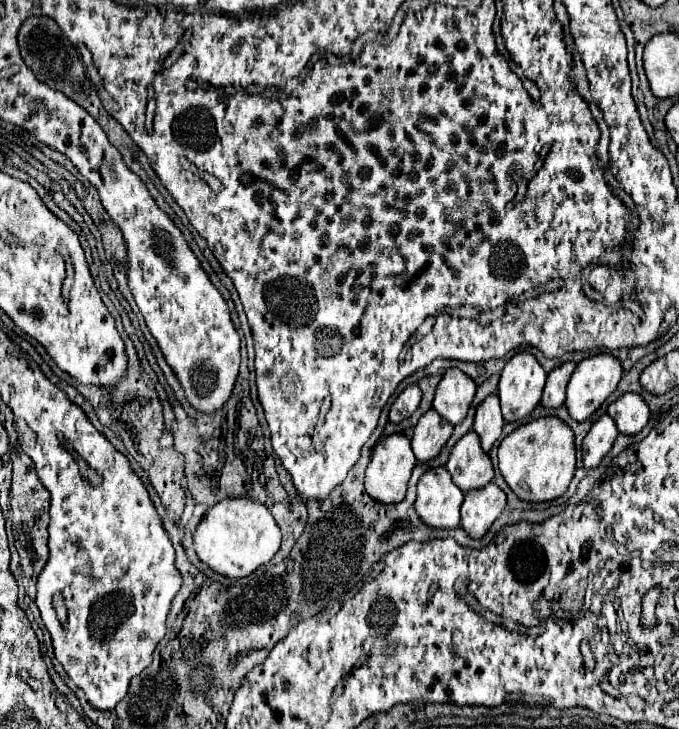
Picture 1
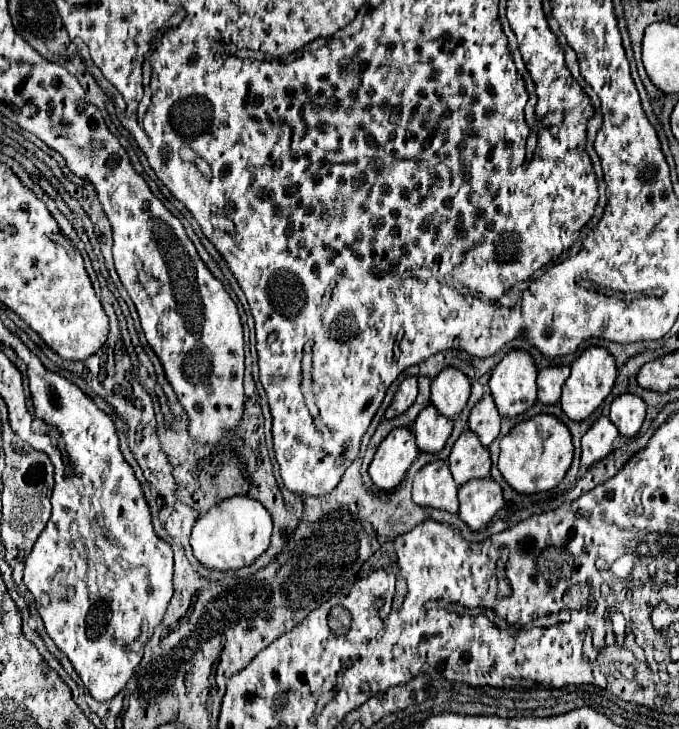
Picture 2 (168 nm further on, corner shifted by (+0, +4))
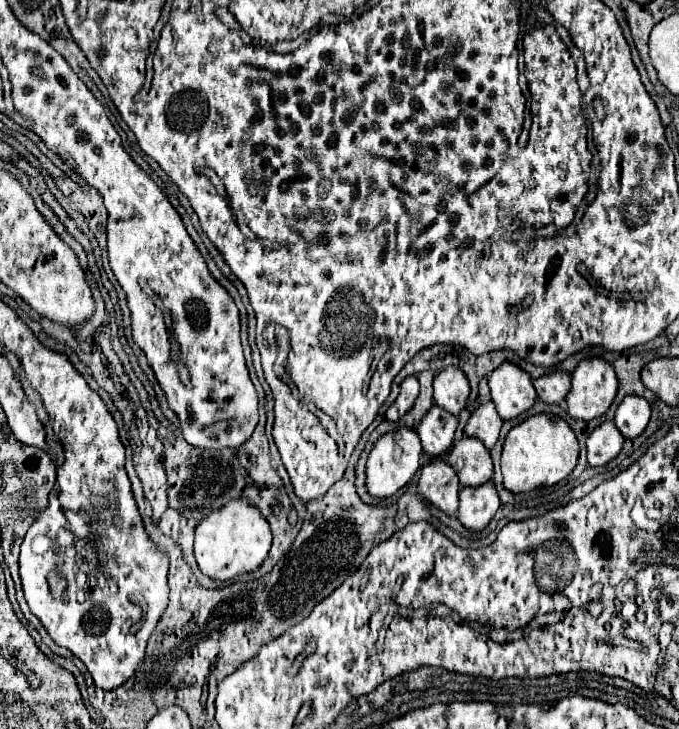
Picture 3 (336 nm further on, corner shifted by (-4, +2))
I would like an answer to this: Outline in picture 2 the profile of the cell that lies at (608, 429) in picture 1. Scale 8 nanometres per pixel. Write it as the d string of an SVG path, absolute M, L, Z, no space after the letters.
M608 416L598 418L590 430L582 436L582 458L584 466L590 466L602 458L606 458L614 450L614 440L618 438L616 426L610 422Z

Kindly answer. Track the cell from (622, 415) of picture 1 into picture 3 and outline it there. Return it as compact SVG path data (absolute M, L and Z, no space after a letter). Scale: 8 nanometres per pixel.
M626 396L614 416L614 422L624 438L636 438L644 432L650 420L650 404L642 396Z

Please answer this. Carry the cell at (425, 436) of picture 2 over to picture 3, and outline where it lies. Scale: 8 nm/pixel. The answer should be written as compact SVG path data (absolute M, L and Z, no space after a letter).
M432 406L422 422L418 424L416 432L422 440L424 452L432 458L444 454L454 440L454 430L458 428L458 418L450 412L442 410L440 406Z

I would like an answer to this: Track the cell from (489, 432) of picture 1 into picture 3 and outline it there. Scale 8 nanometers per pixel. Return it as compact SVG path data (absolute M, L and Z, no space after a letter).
M492 400L482 402L470 416L466 424L466 434L472 438L478 438L484 442L484 446L490 450L498 442L498 434L502 428L502 418L496 412L496 406Z

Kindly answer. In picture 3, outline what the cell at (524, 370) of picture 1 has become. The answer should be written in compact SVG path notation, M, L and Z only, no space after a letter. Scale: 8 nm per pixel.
M512 362L500 364L488 378L492 402L502 420L510 420L526 412L536 402L536 390L528 372Z

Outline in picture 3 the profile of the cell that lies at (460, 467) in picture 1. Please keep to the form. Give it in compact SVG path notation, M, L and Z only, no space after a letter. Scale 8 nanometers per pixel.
M464 436L462 442L456 442L452 452L450 452L450 456L448 456L448 462L454 468L454 472L458 474L462 488L466 488L466 486L480 486L480 484L484 484L484 482L488 482L492 478L492 458L490 458L490 452L486 450L486 446L478 438Z

